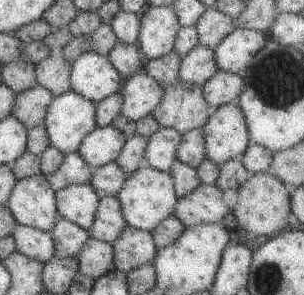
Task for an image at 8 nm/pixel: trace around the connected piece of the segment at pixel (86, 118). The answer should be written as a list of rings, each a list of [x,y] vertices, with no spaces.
[[[64,92],[51,101],[42,125],[49,146],[63,155],[77,152],[83,137],[96,127],[95,103],[74,92]]]

